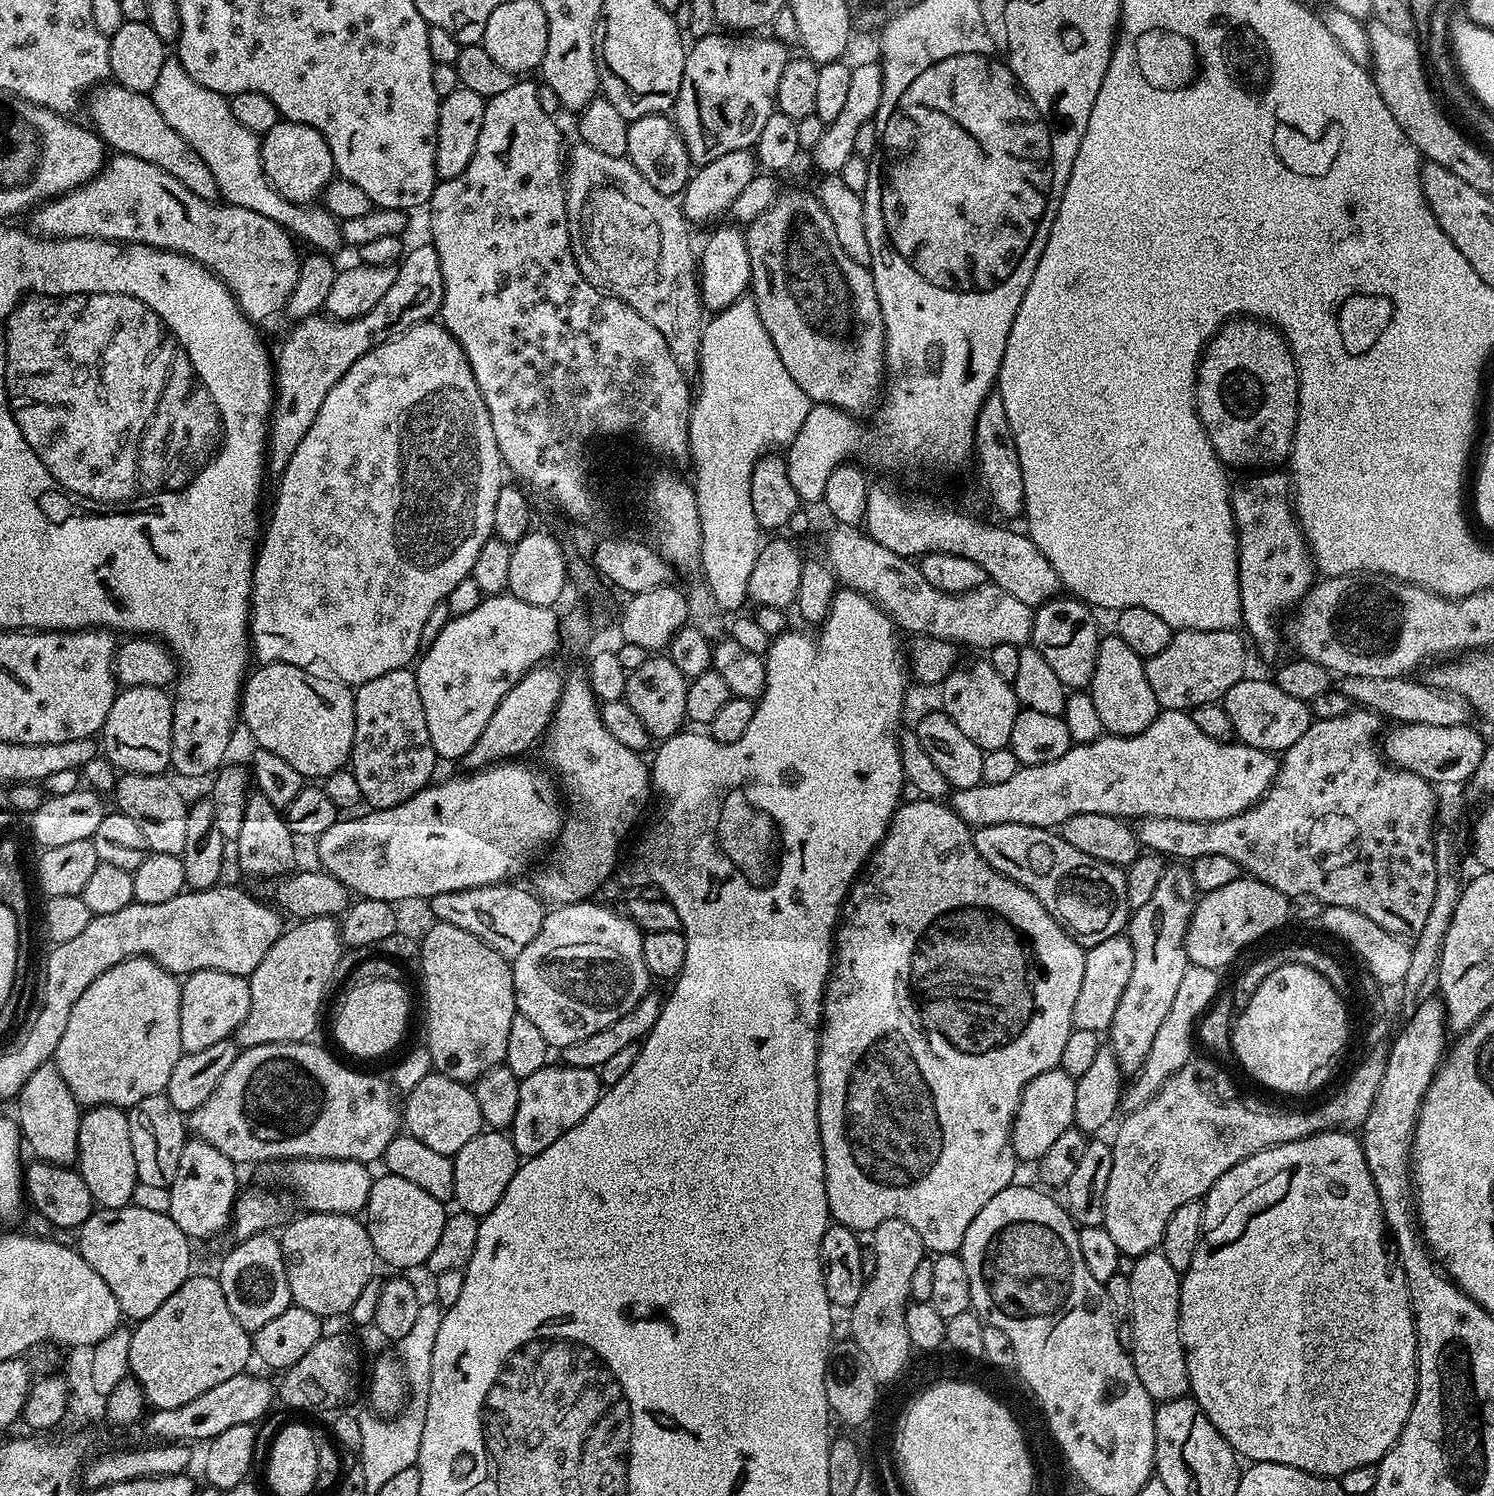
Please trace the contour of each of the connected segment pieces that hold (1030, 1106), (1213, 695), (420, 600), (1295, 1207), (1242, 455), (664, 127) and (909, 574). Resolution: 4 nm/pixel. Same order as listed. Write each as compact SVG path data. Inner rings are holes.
M1060 1067L1038 1074L1038 1078L1026 1085L1016 1118L1012 1122L1012 1149L1016 1152L1017 1161L1039 1161L1046 1150L1050 1150L1050 1145L1068 1128L1073 1127L1075 1089L1074 1077L1066 1074Z
M1235 628L1230 630L1183 630L1173 631L1170 646L1158 654L1144 660L1146 682L1150 682L1150 690L1154 690L1154 698L1158 698L1161 709L1169 712L1188 712L1198 706L1218 704L1225 694L1240 680L1245 679L1244 667L1248 664L1248 652L1244 649L1245 637Z
M425 322L415 324L413 328L408 328L400 333L399 336L391 337L376 348L371 348L366 354L362 354L362 358L358 358L358 362L354 362L354 366L350 366L350 370L346 370L346 374L340 379L338 386L334 386L334 390L330 390L330 394L326 394L326 402L322 402L322 410L318 410L318 418L314 418L310 430L306 430L306 438L302 438L302 442L298 442L298 450L294 450L290 462L284 467L284 471L279 473L280 489L276 492L276 509L272 512L272 521L269 524L267 521L266 531L263 533L262 543L259 545L256 555L256 567L252 570L250 648L254 653L255 659L257 656L257 661L260 664L289 664L290 666L306 669L316 666L312 664L325 664L328 667L327 675L329 677L335 678L340 683L349 686L359 686L370 682L370 678L378 678L382 674L390 674L390 670L409 667L417 659L418 653L421 651L422 625L426 623L426 617L430 615L430 610L434 610L434 606L445 603L450 590L454 590L454 586L458 586L458 582L471 577L474 562L478 562L478 554L482 554L482 546L486 546L486 542L493 539L494 502L498 502L498 494L503 490L506 483L504 475L506 476L504 461L500 458L498 438L494 438L494 426L490 422L490 410L486 410L486 402L482 398L482 390L478 390L478 382L470 370L470 362L462 350L462 346L450 335L443 323Z
M1333 1130L1331 1132L1319 1132L1313 1136L1302 1138L1298 1142L1286 1142L1276 1144L1272 1148L1262 1150L1226 1170L1218 1182L1208 1191L1208 1195L1203 1197L1204 1202L1204 1225L1200 1231L1200 1241L1198 1250L1194 1250L1194 1262L1190 1262L1188 1271L1180 1278L1180 1337L1182 1346L1186 1354L1186 1370L1188 1371L1188 1386L1190 1395L1196 1401L1206 1418L1226 1438L1226 1442L1241 1457L1245 1456L1248 1462L1274 1462L1275 1464L1285 1464L1294 1466L1303 1472L1315 1472L1317 1476L1327 1476L1329 1478L1339 1478L1346 1474L1346 1470L1354 1470L1354 1466L1366 1466L1367 1464L1379 1464L1380 1460L1394 1446L1394 1442L1402 1434L1402 1426L1406 1426L1406 1418L1410 1418L1412 1403L1416 1397L1416 1320L1412 1316L1412 1303L1408 1297L1408 1283L1404 1277L1404 1270L1400 1267L1397 1257L1384 1245L1386 1240L1386 1221L1380 1211L1380 1195L1374 1186L1374 1178L1368 1169L1368 1163L1364 1157L1364 1145L1359 1139L1356 1140L1351 1131Z
M1233 318L1227 324L1217 330L1212 341L1205 348L1200 357L1200 369L1196 372L1196 413L1200 415L1202 426L1218 454L1218 458L1229 469L1248 468L1244 470L1272 470L1280 463L1287 461L1292 454L1292 439L1296 433L1296 411L1298 410L1298 374L1292 352L1288 348L1288 342L1280 335L1277 329L1267 322L1261 322L1255 318Z
M650 114L643 116L629 123L626 130L626 150L628 151L626 159L630 161L658 190L658 194L663 196L679 197L694 171L694 165L691 158L688 157L686 142L682 142L682 134L676 129L676 121L668 114Z
M836 526L833 529L824 540L822 553L832 575L845 589L860 592L872 600L892 619L897 629L904 631L905 628L908 632L917 632L915 635L920 638L947 640L957 646L970 644L974 648L984 650L991 650L994 646L1003 644L1024 646L1031 641L1033 608L1026 606L1026 602L1021 602L1019 598L1014 598L1014 594L1006 594L1002 586L989 582L962 594L943 592L930 586L930 582L922 578L919 567L909 557L894 554L894 550L886 550L882 542L874 542L874 538L870 538L867 532L852 526Z

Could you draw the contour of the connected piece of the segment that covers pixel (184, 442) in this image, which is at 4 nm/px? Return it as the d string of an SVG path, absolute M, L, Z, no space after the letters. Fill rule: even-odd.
M75 292L72 296L32 294L21 299L13 308L2 326L2 332L5 360L2 379L8 391L8 410L14 422L18 422L18 430L22 430L32 452L38 454L42 466L46 466L46 470L50 470L52 477L68 492L113 506L139 500L141 496L151 496L154 492L175 492L178 488L185 488L216 455L222 443L220 411L216 409L212 395L197 378L180 341L169 332L160 315L146 306L146 302L117 292Z

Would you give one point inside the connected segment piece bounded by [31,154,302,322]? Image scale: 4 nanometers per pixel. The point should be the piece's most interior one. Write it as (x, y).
(130, 201)

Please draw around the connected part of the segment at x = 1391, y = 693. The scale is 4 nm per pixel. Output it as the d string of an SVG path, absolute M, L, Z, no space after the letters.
M1342 676L1339 677L1338 680L1338 691L1342 694L1346 694L1348 698L1352 700L1353 705L1362 707L1362 708L1369 708L1371 712L1377 712L1381 718L1385 718L1387 721L1396 720L1392 722L1399 722L1400 724L1425 724L1426 726L1458 726L1459 724L1467 724L1470 720L1470 709L1468 703L1461 698L1461 696L1456 695L1454 692L1445 692L1443 688L1435 688L1434 685L1423 682L1421 680L1412 680L1416 678L1409 678L1408 676L1395 676L1394 678L1358 678L1357 676Z

